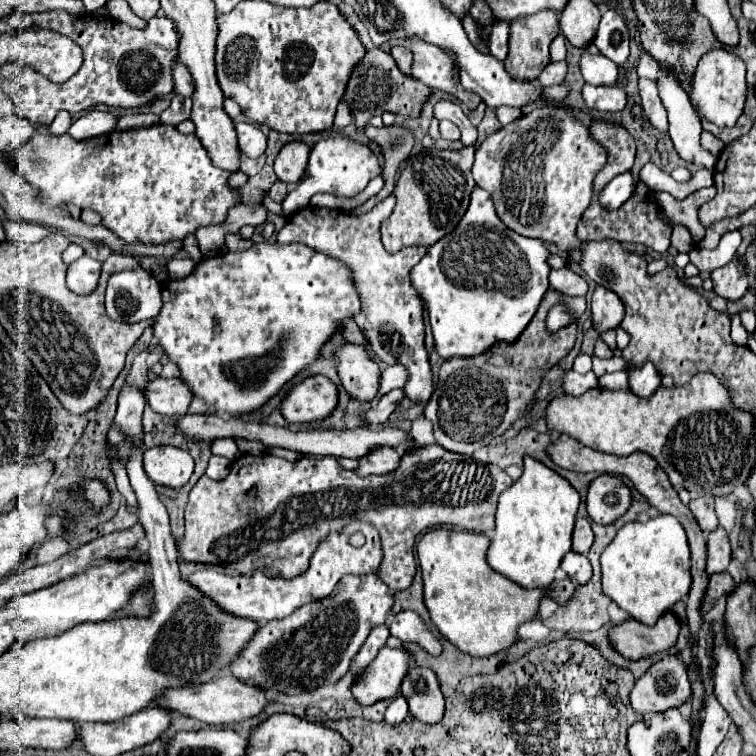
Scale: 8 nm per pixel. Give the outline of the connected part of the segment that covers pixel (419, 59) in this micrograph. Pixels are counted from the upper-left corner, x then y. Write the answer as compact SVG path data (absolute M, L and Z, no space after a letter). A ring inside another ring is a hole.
M417 38L389 42L389 46L395 46L395 44L403 44L413 50L413 76L417 80L421 80L429 88L437 88L437 90L451 94L461 104L465 104L465 108L469 112L473 112L479 106L481 98L473 92L465 92L465 88L461 88L459 80L453 76L455 62L449 60L449 56L445 52L441 52L439 48L435 48L423 40L417 40Z

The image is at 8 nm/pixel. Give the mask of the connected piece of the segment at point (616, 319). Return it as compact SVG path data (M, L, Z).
M597 286L591 298L591 320L597 332L615 330L625 316L625 306L619 296L603 286Z

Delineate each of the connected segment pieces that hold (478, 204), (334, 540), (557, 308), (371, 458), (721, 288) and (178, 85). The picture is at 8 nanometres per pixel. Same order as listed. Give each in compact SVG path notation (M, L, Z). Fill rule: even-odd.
M475 188L471 194L471 204L461 218L459 226L437 244L433 244L425 258L413 268L411 278L419 296L425 300L429 310L429 320L435 336L435 348L441 358L451 356L477 356L491 350L497 342L513 344L517 336L527 328L533 314L539 308L543 294L549 290L549 252L541 240L519 236L509 230L495 214L493 198L483 188Z
M353 520L341 532L329 532L329 536L325 540L321 540L321 544L317 546L307 572L293 580L267 578L259 570L253 572L253 576L227 576L227 574L221 574L215 570L199 570L199 572L189 574L185 580L189 580L189 584L197 586L197 590L201 590L205 596L209 596L223 612L263 624L269 620L285 618L303 604L327 598L343 574L377 574L381 560L383 560L383 552L381 552L377 528L371 526L369 522ZM351 532L361 532L365 536L365 544L361 548L353 548L347 542Z
M555 304L553 310L549 310L547 314L547 332L553 334L555 330L569 326L571 322L573 322L573 316L567 312L567 308L563 304Z
M377 448L359 460L359 468L355 470L355 474L359 476L377 474L379 476L383 472L393 472L393 468L397 468L399 462L401 462L401 452L393 448Z
M733 260L723 268L717 268L715 272L711 272L711 280L713 280L713 290L717 296L737 302L745 296L745 292L749 290L749 282L745 280L745 276L741 276L739 264Z
M175 64L173 78L175 78L175 92L191 98L194 92L194 81L183 64Z

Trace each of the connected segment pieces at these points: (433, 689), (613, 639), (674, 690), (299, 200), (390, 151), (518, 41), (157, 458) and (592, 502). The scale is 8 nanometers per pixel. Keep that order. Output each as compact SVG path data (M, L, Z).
M421 666L409 668L401 682L401 694L417 720L425 724L437 724L443 718L445 698L439 690L439 682L433 670Z
M665 612L655 626L645 626L637 620L613 624L609 630L609 644L627 660L641 660L675 646L679 636L679 622L671 612Z
M665 656L653 664L629 692L631 708L639 714L665 712L687 702L691 684L687 668L677 656Z
M337 136L337 138L323 138L313 146L307 172L309 172L309 176L305 180L301 180L297 184L297 188L291 190L287 194L287 198L283 200L285 216L291 216L295 210L305 208L309 204L311 196L317 192L329 192L329 194L347 196L347 198L363 192L365 186L369 184L369 180L381 174L381 164L367 144L355 142L345 136Z
M393 124L389 128L387 126L383 126L383 128L367 126L365 134L371 142L375 142L381 148L381 154L383 154L383 160L385 160L383 174L381 174L383 180L385 180L385 186L377 196L369 198L369 208L373 208L375 204L385 200L393 192L399 166L401 166L401 162L405 162L411 156L411 150L415 146L415 138L413 138L411 130L403 124Z
M535 12L533 16L521 16L511 20L509 30L509 54L505 58L507 72L517 80L537 80L541 70L549 64L549 44L559 34L557 12Z
M155 446L143 454L145 474L155 486L183 488L193 474L193 458L175 446Z
M611 474L597 476L587 490L587 514L597 524L611 524L631 506L629 488Z

